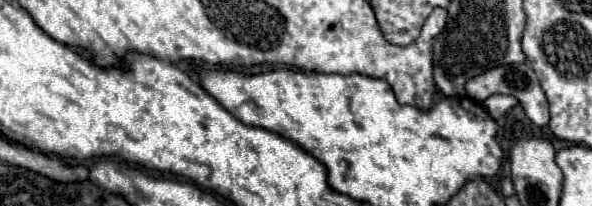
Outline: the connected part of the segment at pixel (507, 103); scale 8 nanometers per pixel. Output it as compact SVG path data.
M494 94L487 98L483 105L494 120L500 119L518 104L512 95Z

